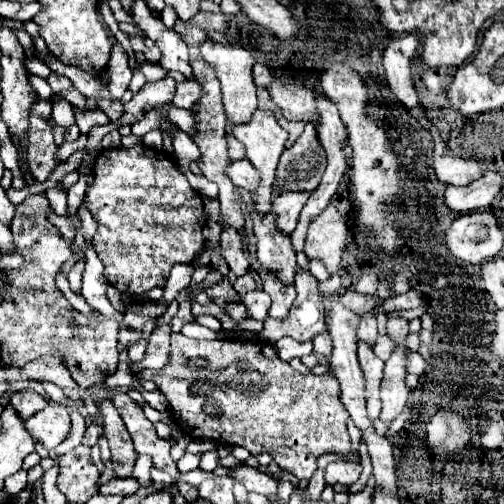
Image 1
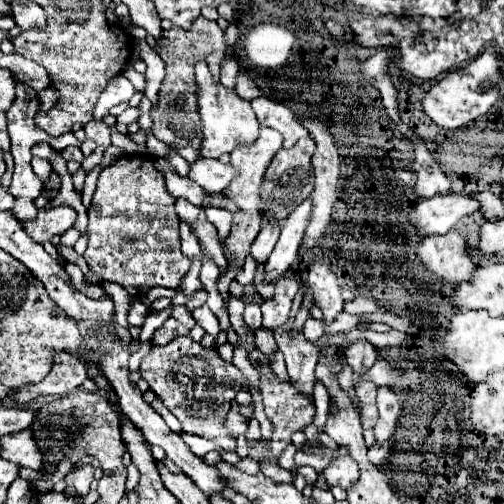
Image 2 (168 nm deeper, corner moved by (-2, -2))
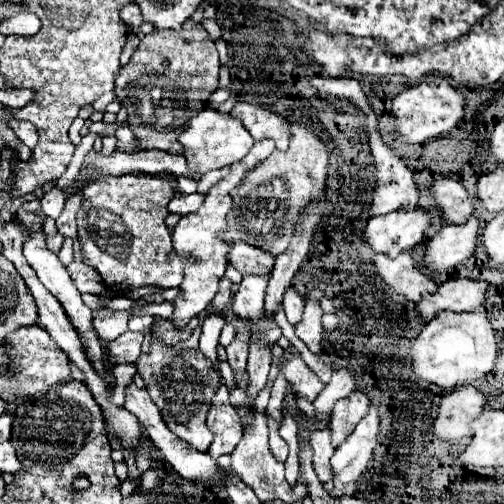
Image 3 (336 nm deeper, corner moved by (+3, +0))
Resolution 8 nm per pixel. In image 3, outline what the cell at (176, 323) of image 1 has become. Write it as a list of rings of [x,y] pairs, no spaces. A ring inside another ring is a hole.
[[[127,330],[107,344],[107,356],[113,360],[113,364],[135,364],[141,354],[137,352],[141,348],[141,338],[141,334],[131,334],[131,330]]]

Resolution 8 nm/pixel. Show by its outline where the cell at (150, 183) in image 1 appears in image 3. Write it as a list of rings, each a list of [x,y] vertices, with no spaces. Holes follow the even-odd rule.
[[[149,174],[149,176],[119,176],[119,178],[107,176],[95,184],[89,184],[83,190],[81,212],[77,214],[81,254],[85,258],[85,264],[93,266],[109,288],[117,288],[117,290],[131,290],[139,286],[177,288],[181,284],[183,260],[171,254],[171,234],[165,228],[165,218],[169,214],[167,204],[173,198],[173,188],[175,182],[171,178]]]

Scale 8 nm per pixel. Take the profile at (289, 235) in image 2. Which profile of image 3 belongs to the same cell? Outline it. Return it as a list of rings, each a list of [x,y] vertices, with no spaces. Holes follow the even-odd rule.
[[[243,276],[239,290],[233,296],[233,314],[245,322],[259,322],[263,314],[263,298],[269,276]]]

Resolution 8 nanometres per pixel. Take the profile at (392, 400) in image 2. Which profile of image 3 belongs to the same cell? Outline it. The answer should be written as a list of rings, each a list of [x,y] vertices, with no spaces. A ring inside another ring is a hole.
[[[371,406],[369,414],[357,424],[353,434],[331,456],[335,480],[343,484],[357,482],[357,476],[365,472],[371,460],[373,448],[377,444],[377,432],[379,432],[379,410]]]

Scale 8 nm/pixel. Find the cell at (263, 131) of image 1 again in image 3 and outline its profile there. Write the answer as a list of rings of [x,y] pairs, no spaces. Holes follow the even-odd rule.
[[[265,138],[261,142],[257,142],[253,146],[253,150],[239,162],[231,164],[231,172],[225,180],[221,180],[215,188],[211,188],[211,192],[205,196],[205,202],[201,204],[201,208],[197,212],[187,214],[185,218],[179,220],[179,224],[175,226],[171,238],[173,238],[173,252],[177,256],[181,256],[185,260],[185,272],[183,272],[183,282],[179,286],[179,294],[173,298],[173,326],[175,328],[183,328],[193,316],[199,316],[207,310],[207,306],[211,304],[213,296],[217,294],[219,288],[219,280],[225,276],[225,268],[227,268],[227,252],[229,252],[229,244],[219,240],[217,234],[227,230],[227,222],[225,216],[231,210],[231,196],[229,190],[233,190],[235,186],[239,186],[239,182],[243,180],[245,172],[251,170],[257,162],[261,162],[263,158],[267,158],[271,152],[275,150],[275,142]],[[191,258],[197,258],[199,262],[193,264]]]

